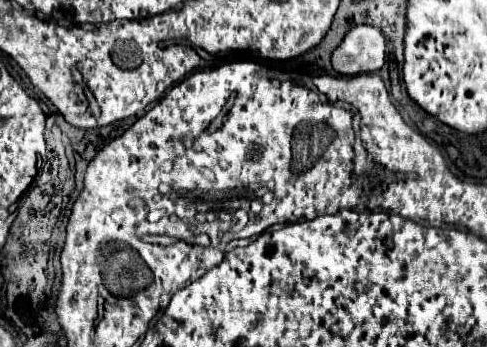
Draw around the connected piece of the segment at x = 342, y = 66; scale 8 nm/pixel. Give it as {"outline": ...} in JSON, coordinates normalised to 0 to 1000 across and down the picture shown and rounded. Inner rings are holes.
{"outline":[[[727,75],[682,153],[682,190],[706,219],[776,207],[793,167],[789,133],[789,104],[776,81]]]}

